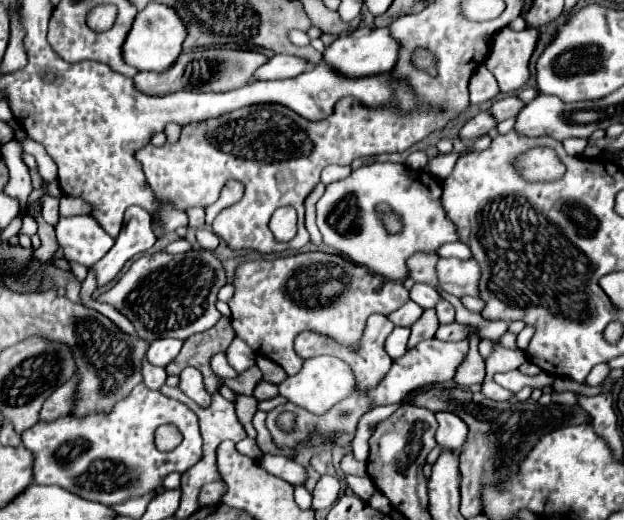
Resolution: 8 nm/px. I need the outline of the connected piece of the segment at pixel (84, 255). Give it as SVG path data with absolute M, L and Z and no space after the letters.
M93 216L59 218L55 230L65 260L83 264L87 268L99 262L113 244L113 240L107 238L107 232Z

